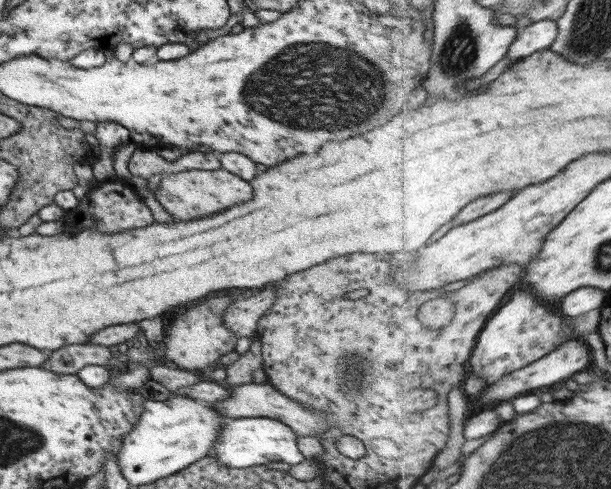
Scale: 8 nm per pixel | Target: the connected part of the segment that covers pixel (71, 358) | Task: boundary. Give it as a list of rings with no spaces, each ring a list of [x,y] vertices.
[[[74,344],[51,351],[42,369],[60,375],[78,374],[86,366],[108,366],[113,353],[109,347],[96,344]]]

